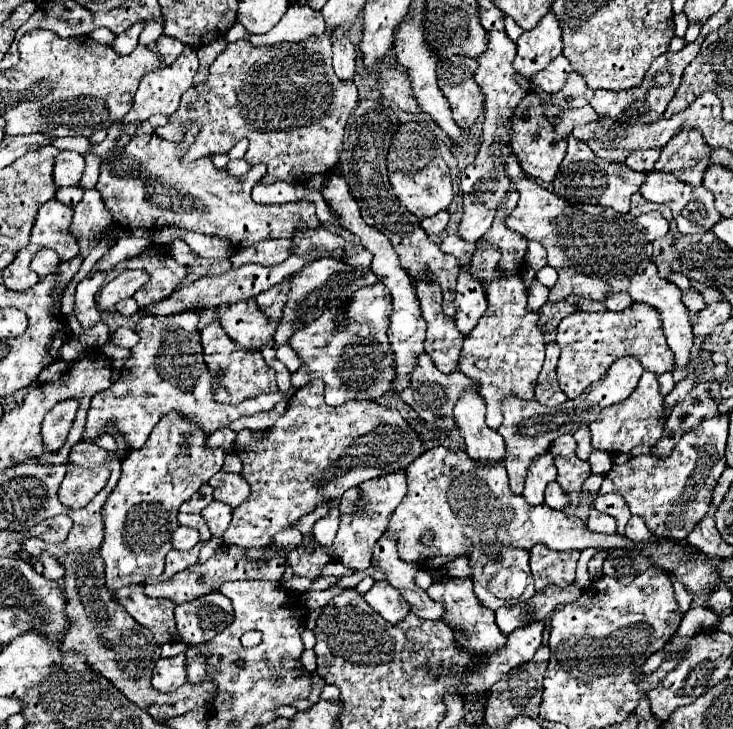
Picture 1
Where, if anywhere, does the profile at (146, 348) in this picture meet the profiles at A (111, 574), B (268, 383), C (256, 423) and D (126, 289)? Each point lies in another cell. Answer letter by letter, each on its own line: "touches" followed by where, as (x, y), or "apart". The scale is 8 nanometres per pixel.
A: touches (167, 414)
B: touches (221, 378)
C: touches (249, 415)
D: apart

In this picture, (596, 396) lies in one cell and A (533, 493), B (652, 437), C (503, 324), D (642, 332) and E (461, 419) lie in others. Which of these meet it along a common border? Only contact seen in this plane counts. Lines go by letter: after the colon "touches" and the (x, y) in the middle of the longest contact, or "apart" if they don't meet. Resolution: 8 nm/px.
A: touches (528, 469)
B: touches (617, 402)
C: touches (505, 397)
D: touches (606, 371)
E: touches (504, 443)

